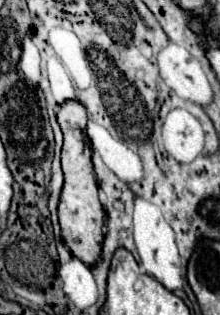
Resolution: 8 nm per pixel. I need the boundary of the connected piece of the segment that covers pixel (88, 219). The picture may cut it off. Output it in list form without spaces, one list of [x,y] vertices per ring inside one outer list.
[[[67,100],[61,104],[57,112],[57,122],[63,130],[63,148],[61,148],[61,166],[65,174],[65,184],[59,196],[57,216],[61,226],[61,238],[71,248],[73,256],[83,260],[87,266],[97,264],[101,254],[101,242],[103,242],[103,224],[105,224],[105,212],[97,196],[97,180],[93,178],[93,164],[91,164],[91,148],[87,144],[85,136],[85,124],[87,114],[85,106],[77,100]]]

